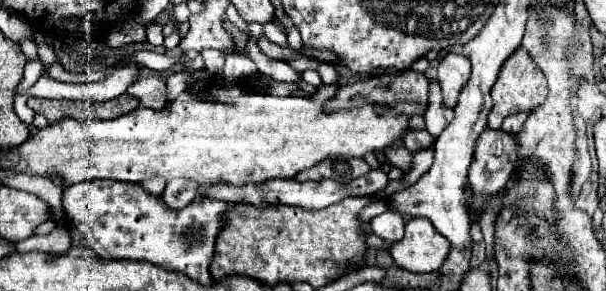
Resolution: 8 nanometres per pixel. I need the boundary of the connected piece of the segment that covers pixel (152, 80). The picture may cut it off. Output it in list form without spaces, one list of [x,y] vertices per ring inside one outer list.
[[[149,76],[149,78],[139,78],[137,82],[133,82],[127,90],[129,94],[133,94],[143,108],[153,108],[153,110],[161,110],[165,108],[165,104],[169,102],[169,94],[167,94],[167,86],[165,80],[159,76]]]

